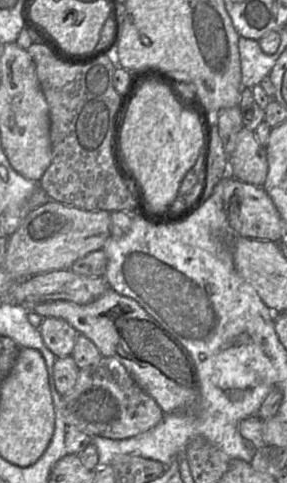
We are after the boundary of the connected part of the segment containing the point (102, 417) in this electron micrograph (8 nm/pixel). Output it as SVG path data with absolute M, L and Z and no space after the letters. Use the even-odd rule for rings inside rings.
M101 356L100 359L93 365L90 365L86 368L79 369L79 375L77 382L71 392L63 397L63 416L67 426L76 427L91 436L100 436L109 439L127 439L134 437L138 434L144 433L149 429L156 426L165 415L156 401L148 395L133 379L128 370L114 357L104 357Z

